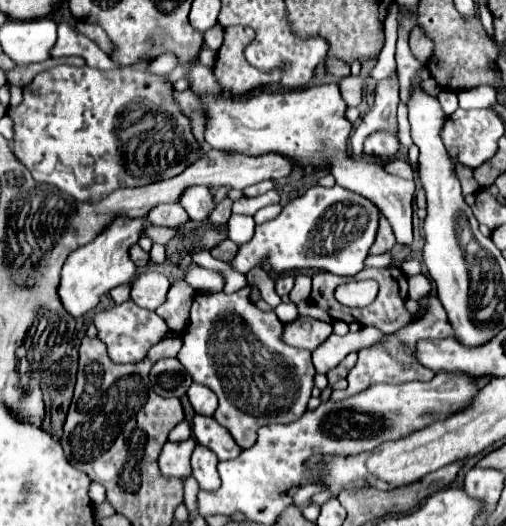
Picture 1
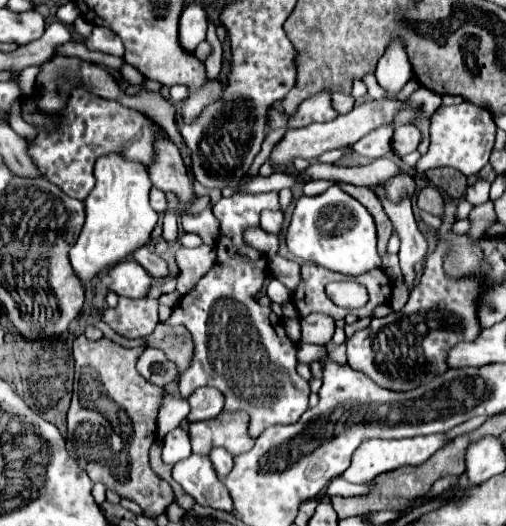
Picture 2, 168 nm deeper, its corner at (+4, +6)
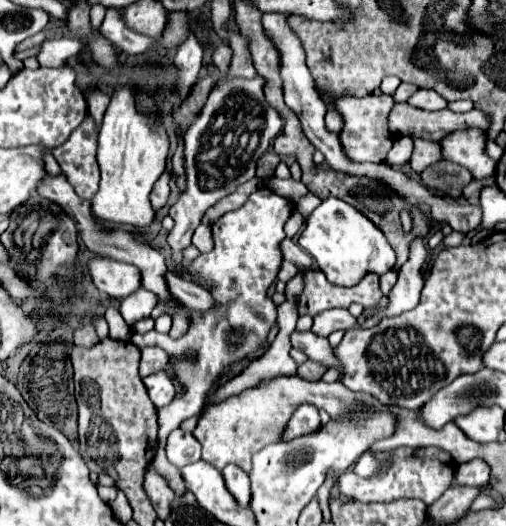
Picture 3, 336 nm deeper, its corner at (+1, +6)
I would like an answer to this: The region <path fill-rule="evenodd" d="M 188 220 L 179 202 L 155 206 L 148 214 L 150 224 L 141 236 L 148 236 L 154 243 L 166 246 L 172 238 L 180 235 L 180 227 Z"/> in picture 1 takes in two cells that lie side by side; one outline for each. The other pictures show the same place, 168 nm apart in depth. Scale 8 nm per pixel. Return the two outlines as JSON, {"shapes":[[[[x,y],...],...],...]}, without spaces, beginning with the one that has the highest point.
{"shapes":[[[[179,202],[155,206],[148,214],[150,224],[166,228],[181,227],[188,220],[189,217]]],[[[152,224],[147,225],[145,227],[145,231],[143,231],[143,235],[145,237],[149,237],[151,241],[157,244],[161,244],[166,246],[167,243],[174,237],[180,235],[180,227],[171,228],[171,227],[162,227],[162,226],[155,226]]]]}

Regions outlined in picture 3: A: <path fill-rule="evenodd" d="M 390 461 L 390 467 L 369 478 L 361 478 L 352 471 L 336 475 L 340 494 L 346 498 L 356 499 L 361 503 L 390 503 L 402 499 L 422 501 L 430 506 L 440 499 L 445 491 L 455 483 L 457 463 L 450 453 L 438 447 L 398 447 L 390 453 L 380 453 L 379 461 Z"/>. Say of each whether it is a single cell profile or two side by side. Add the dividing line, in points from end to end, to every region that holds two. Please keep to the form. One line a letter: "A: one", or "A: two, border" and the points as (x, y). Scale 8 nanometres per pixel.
A: one

